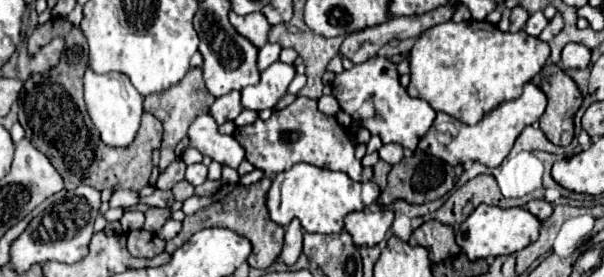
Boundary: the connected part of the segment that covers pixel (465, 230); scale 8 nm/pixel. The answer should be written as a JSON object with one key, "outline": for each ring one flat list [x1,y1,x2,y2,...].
{"outline":[[478,205,474,213,456,227,456,243,468,255,470,261,476,261,486,257,512,255,524,249,526,245,534,243,538,239,538,231,540,231,540,221,532,213,528,213,528,209,522,207,502,209,492,205]]}

